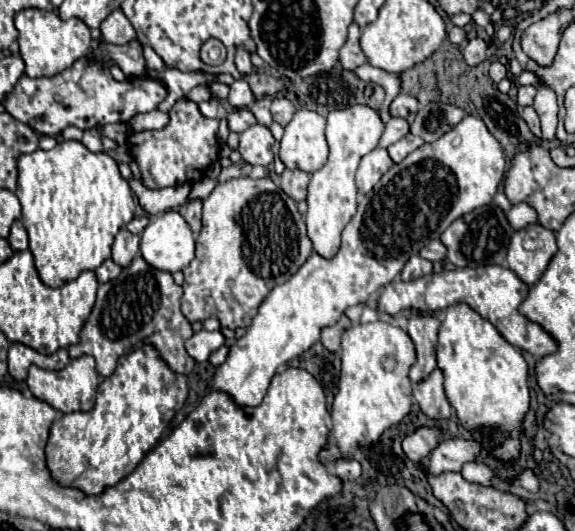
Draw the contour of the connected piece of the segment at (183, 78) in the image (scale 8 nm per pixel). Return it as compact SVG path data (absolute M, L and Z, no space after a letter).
M146 69L144 77L150 79L162 79L162 83L166 85L166 99L158 105L160 111L170 111L170 107L174 105L174 101L178 101L178 97L184 97L192 87L202 85L202 83L212 83L216 81L214 75L208 73L182 73L178 69L166 69L166 71L154 71L154 69Z

